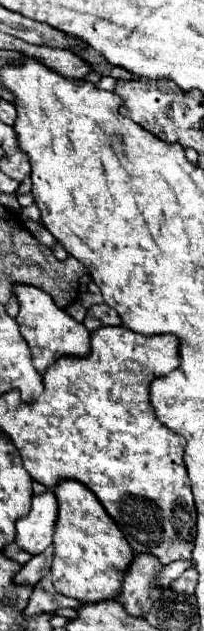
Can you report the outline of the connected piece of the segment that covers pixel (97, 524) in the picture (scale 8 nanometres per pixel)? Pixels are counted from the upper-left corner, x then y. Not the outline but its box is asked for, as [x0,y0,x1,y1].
[51,481,135,603]

